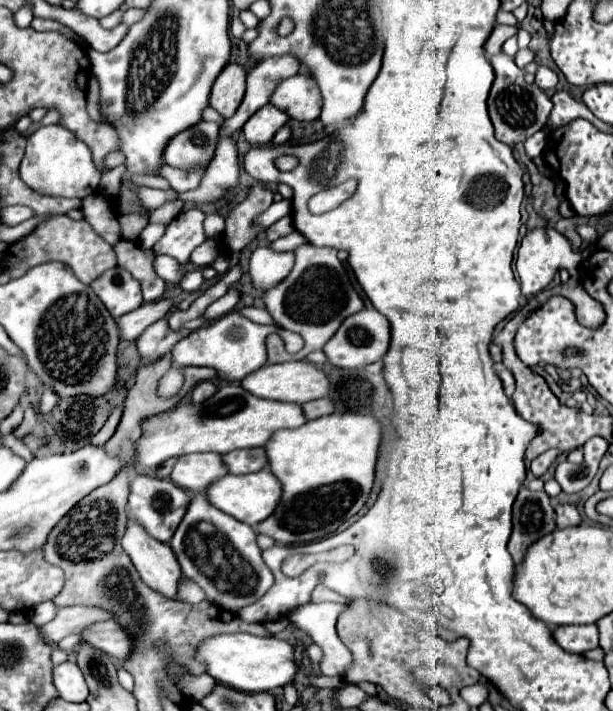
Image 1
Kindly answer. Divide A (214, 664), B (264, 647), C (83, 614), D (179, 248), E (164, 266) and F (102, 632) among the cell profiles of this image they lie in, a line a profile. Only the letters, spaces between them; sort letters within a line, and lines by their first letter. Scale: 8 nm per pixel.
A B
C
D
E
F

